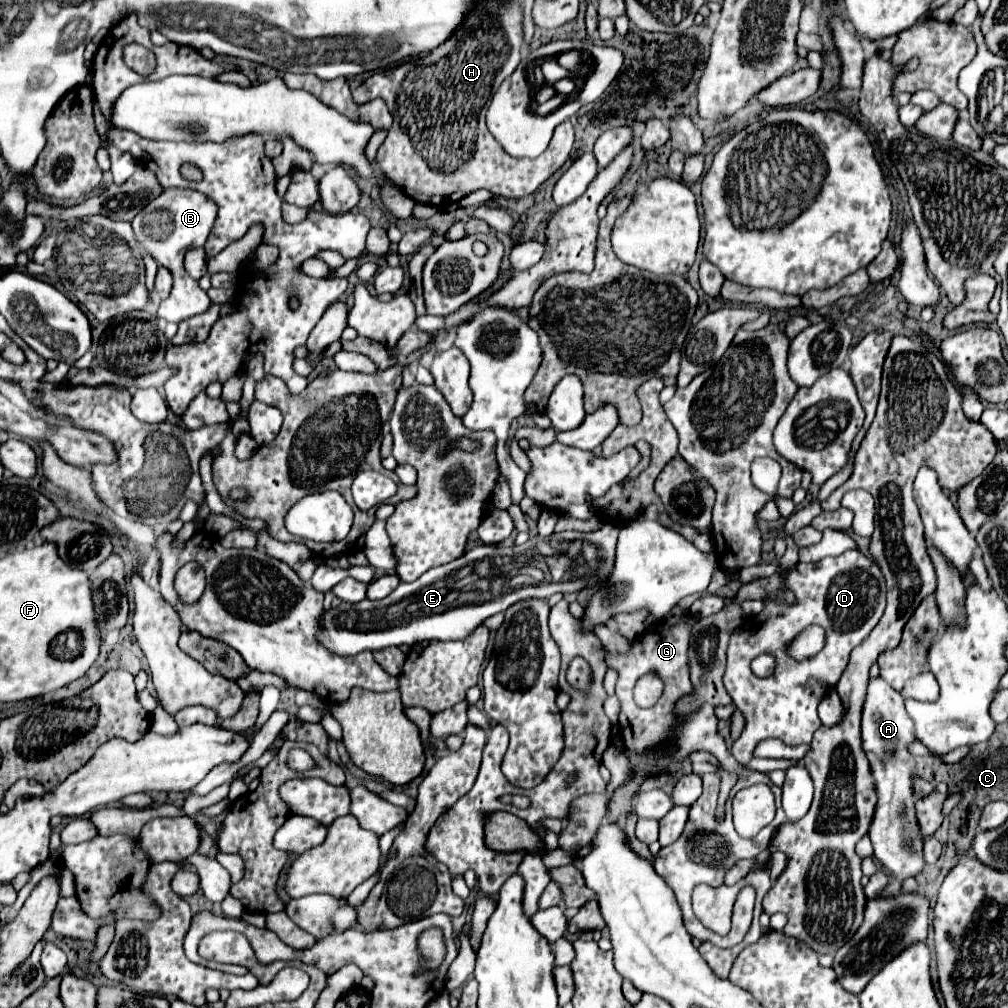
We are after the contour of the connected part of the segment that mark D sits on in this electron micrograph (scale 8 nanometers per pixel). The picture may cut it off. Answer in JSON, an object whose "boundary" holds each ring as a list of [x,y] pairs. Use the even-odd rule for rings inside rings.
{"boundary":[[[847,550],[835,558],[823,558],[813,564],[799,562],[787,568],[779,592],[791,592],[795,604],[781,604],[773,596],[765,596],[763,610],[745,616],[743,624],[735,628],[729,638],[723,684],[745,718],[743,732],[731,746],[731,754],[743,764],[749,764],[755,746],[765,738],[779,738],[787,746],[811,742],[813,732],[821,726],[817,704],[841,678],[851,650],[869,636],[883,616],[887,588],[885,578],[873,560],[865,558],[859,550]],[[809,624],[825,628],[827,644],[823,652],[803,662],[789,660],[783,652],[785,644]],[[763,652],[777,656],[777,670],[769,678],[757,678],[749,668],[751,660]]]}

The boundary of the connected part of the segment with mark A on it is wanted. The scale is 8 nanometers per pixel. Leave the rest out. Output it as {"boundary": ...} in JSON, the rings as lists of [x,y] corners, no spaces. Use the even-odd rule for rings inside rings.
{"boundary":[[[881,676],[869,678],[867,698],[861,712],[861,738],[863,752],[869,758],[871,774],[875,780],[877,806],[875,818],[869,828],[869,838],[875,848],[877,862],[889,870],[893,882],[889,882],[875,898],[897,898],[905,878],[915,878],[925,868],[923,856],[923,836],[915,812],[913,800],[913,776],[915,776],[915,758],[909,752],[909,744],[915,742],[913,720],[903,706],[903,696],[893,690]]]}

